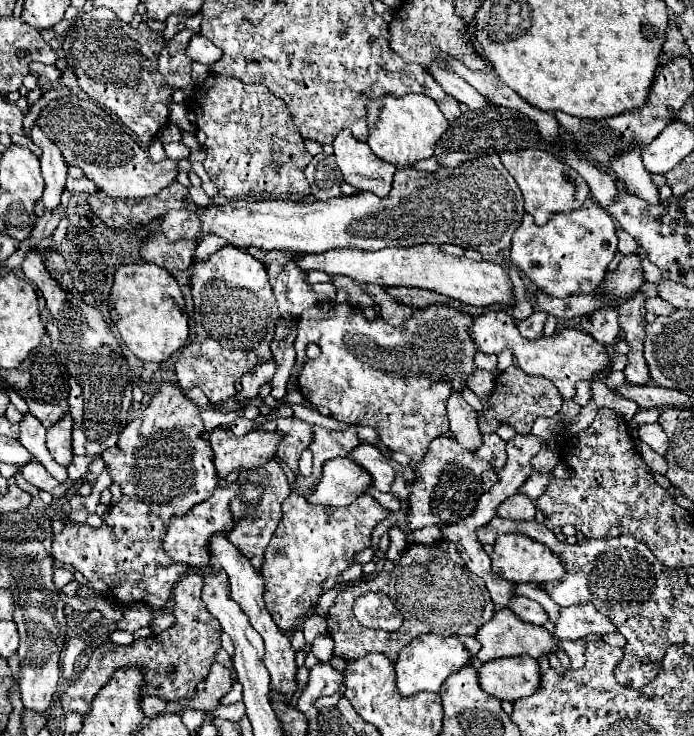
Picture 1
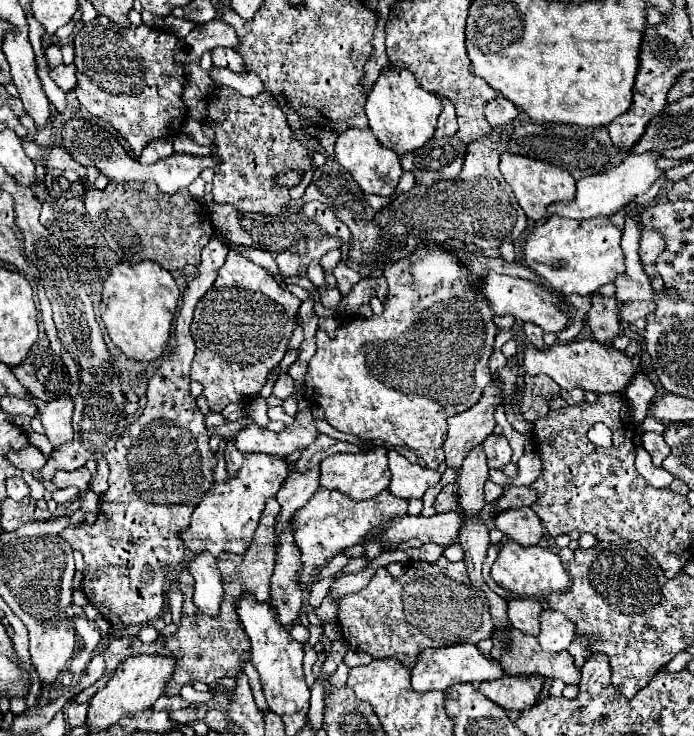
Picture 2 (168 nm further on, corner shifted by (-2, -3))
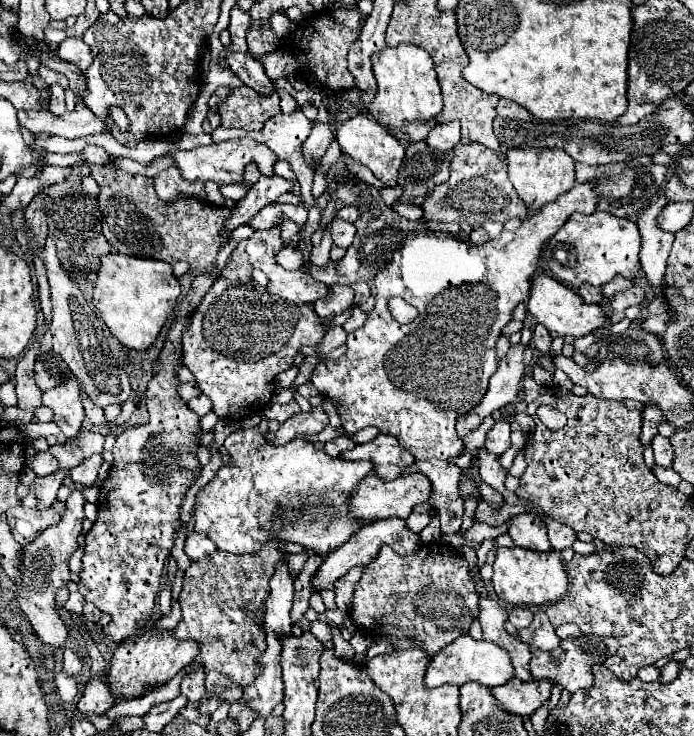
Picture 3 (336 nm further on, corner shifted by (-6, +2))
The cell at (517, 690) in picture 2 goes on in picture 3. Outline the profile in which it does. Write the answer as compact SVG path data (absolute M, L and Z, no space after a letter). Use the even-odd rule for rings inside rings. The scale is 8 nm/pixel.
M510 679L504 685L492 687L492 695L510 711L522 717L530 717L540 705L544 705L550 699L554 683L550 679L542 681L520 681Z

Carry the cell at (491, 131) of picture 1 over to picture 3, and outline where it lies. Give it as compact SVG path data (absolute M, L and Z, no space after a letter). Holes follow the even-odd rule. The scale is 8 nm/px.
M426 141L410 143L398 177L398 183L404 187L400 201L420 205L436 185L448 179L452 157L454 151L434 151Z

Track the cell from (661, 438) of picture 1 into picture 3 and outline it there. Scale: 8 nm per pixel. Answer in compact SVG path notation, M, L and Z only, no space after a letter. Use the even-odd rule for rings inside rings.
M656 435L652 439L652 449L654 449L654 457L656 457L656 465L662 465L662 467L670 467L672 463L672 457L674 457L674 451L672 451L672 445L666 437L662 435Z

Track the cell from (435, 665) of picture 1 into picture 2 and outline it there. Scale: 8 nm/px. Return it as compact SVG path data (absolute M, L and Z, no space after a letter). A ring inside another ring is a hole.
M454 644L446 648L430 648L424 650L418 658L418 662L412 666L412 690L416 692L430 692L430 690L446 690L454 684L464 682L486 682L486 680L498 680L504 676L502 666L492 660L492 656L482 654L474 644Z

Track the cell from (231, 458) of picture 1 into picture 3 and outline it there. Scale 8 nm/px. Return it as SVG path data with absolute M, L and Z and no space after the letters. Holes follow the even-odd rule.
M314 407L310 413L298 413L284 421L278 431L264 433L264 439L270 445L286 445L292 439L300 439L302 435L318 435L328 425L328 417L322 407Z

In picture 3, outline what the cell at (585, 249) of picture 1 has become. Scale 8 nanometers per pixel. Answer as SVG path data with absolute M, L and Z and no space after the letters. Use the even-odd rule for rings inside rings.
M596 211L592 215L572 213L558 233L544 245L544 261L554 277L572 289L578 289L584 283L600 287L616 275L636 279L640 275L638 251L640 233L634 221L620 219L604 211Z

